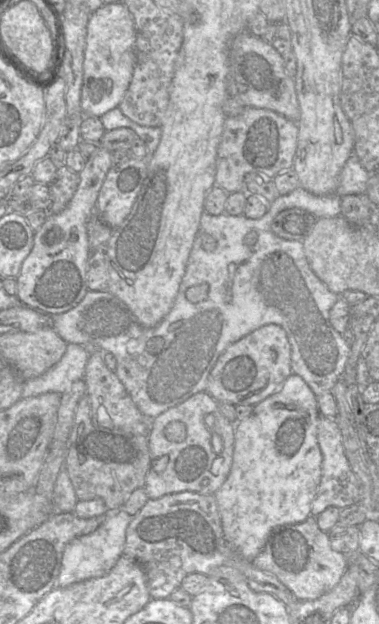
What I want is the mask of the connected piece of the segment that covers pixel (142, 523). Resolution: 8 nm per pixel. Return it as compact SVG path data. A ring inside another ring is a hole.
M182 491L166 494L157 499L149 498L142 509L133 516L126 530L124 554L141 565L146 579L151 599L168 598L177 588L181 588L184 577L198 572L213 576L213 571L220 566L237 569L250 589L260 593L270 593L282 601L286 606L296 602L295 596L284 586L275 575L256 568L252 562L246 560L225 539L221 516L212 494L200 494L193 491Z

